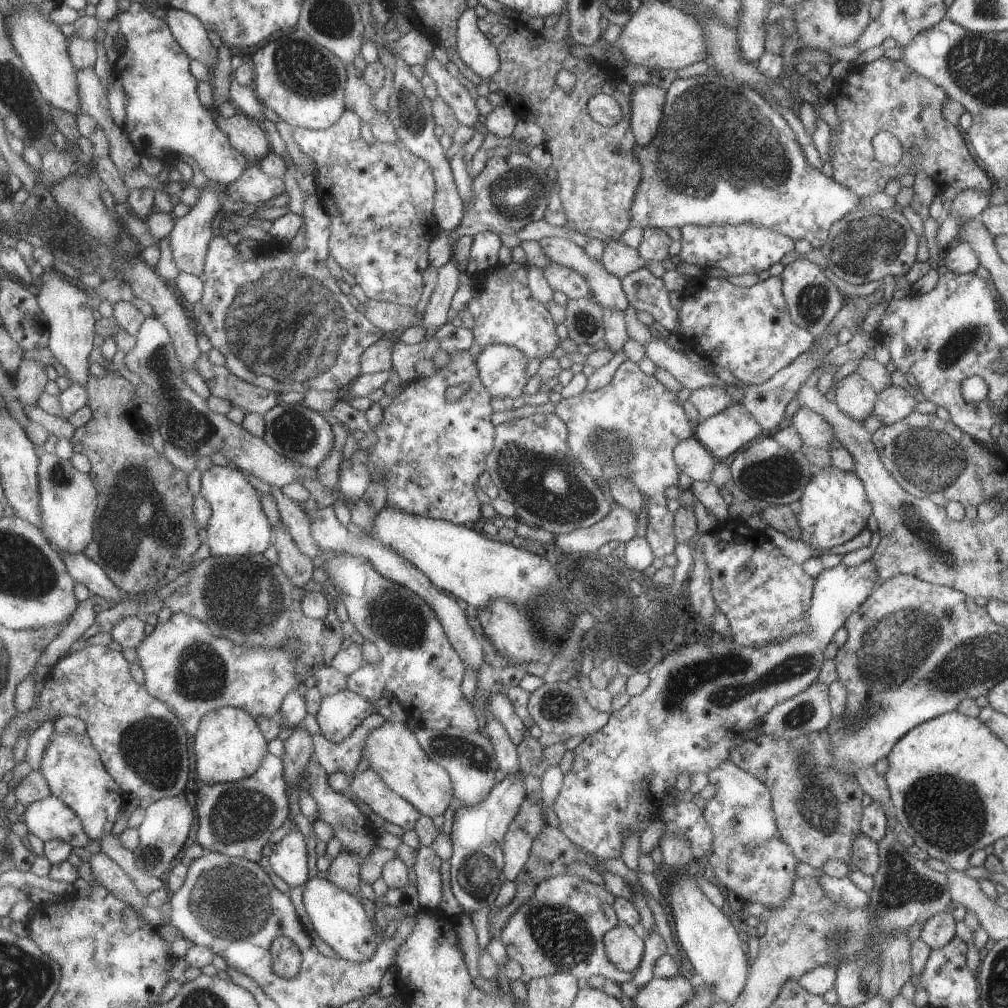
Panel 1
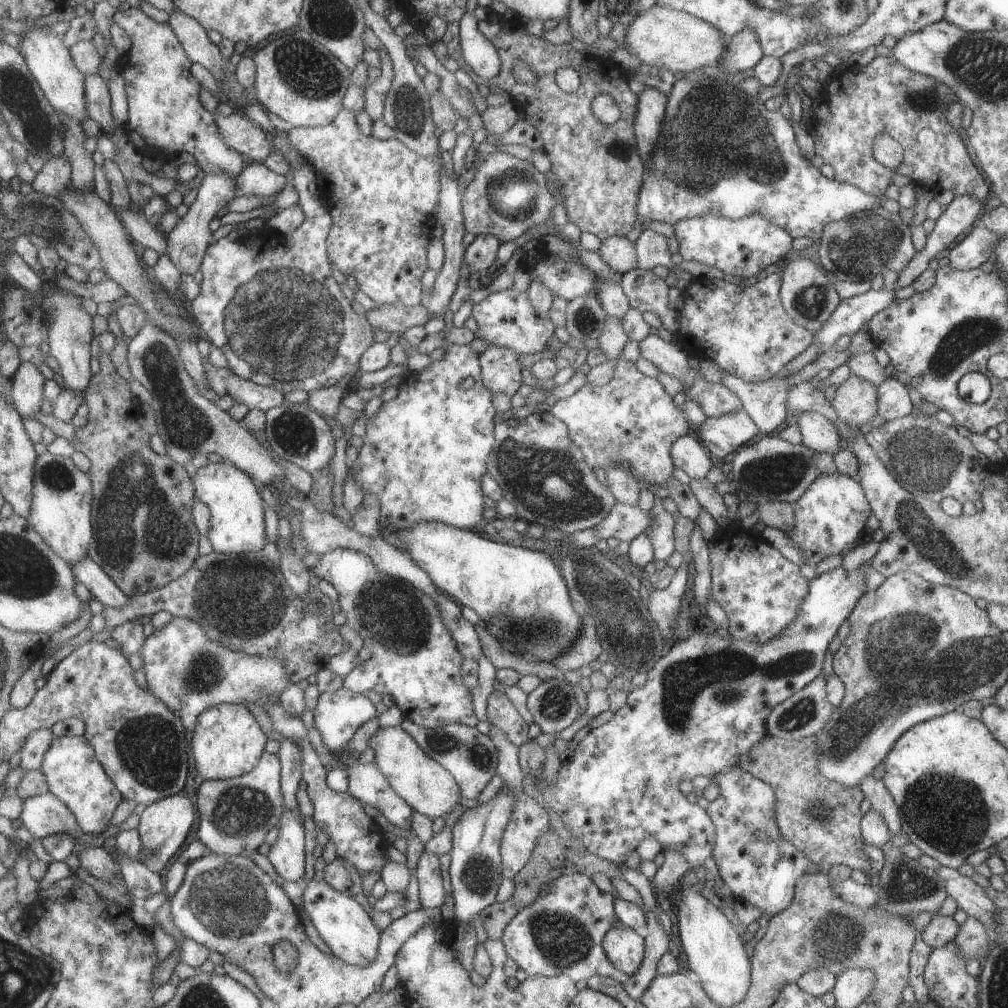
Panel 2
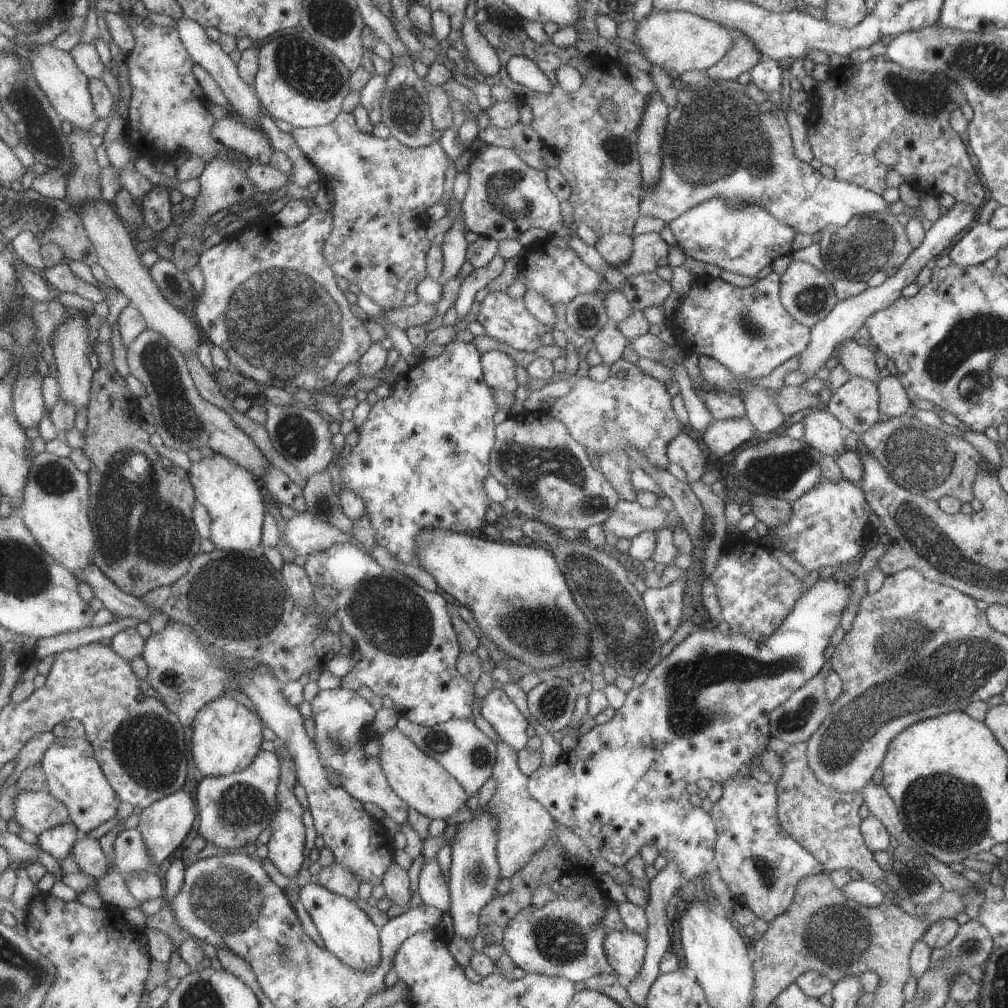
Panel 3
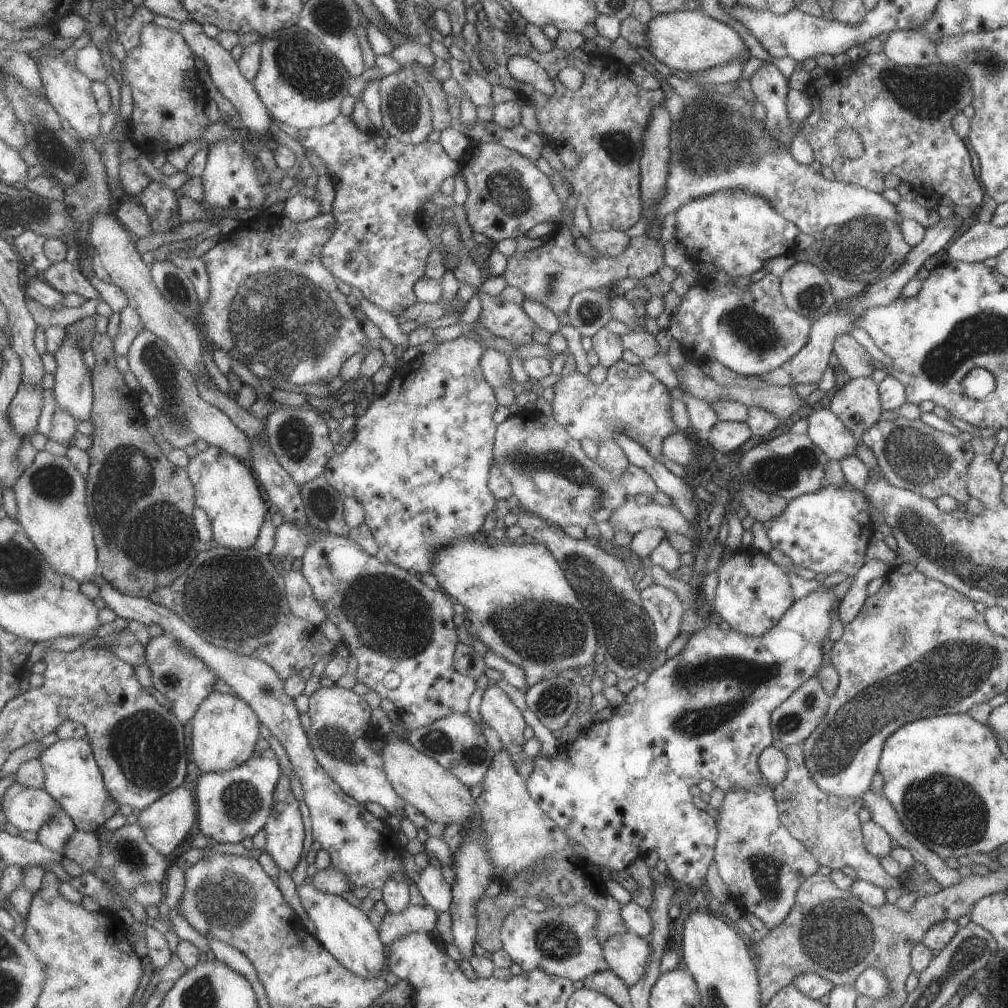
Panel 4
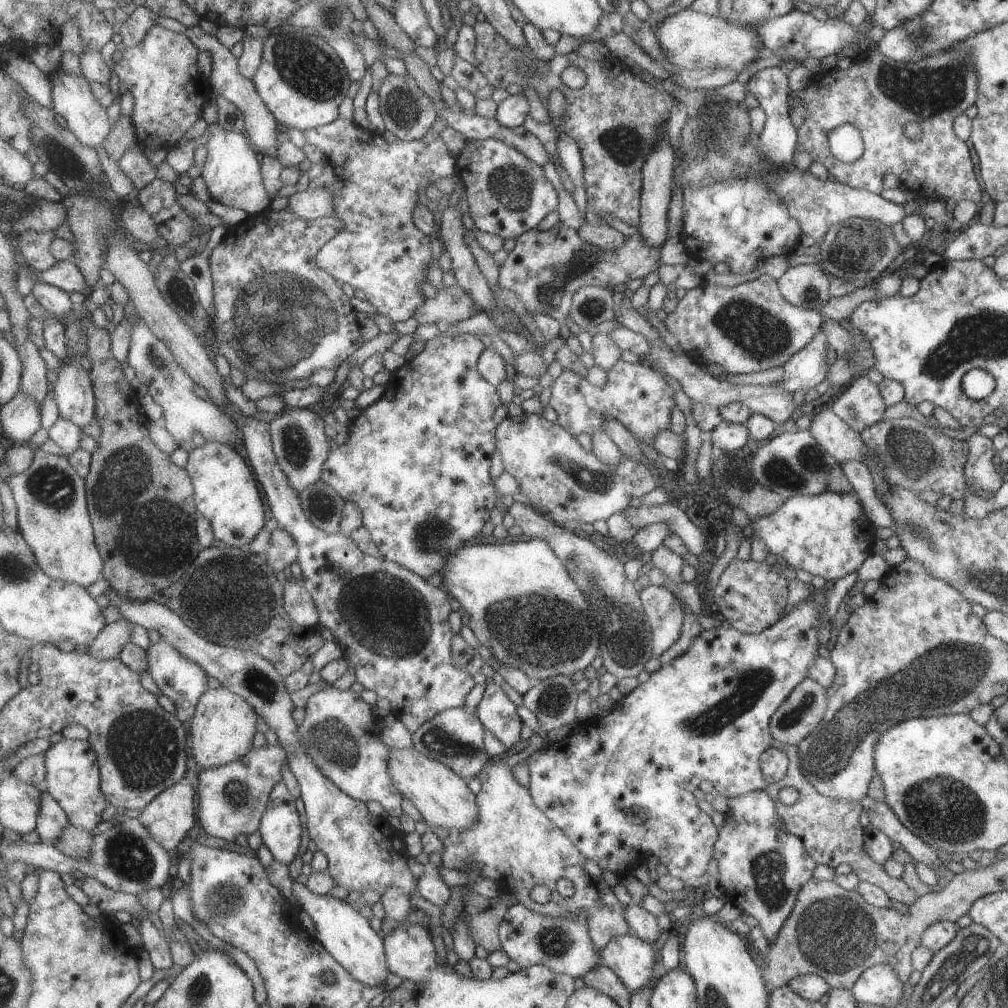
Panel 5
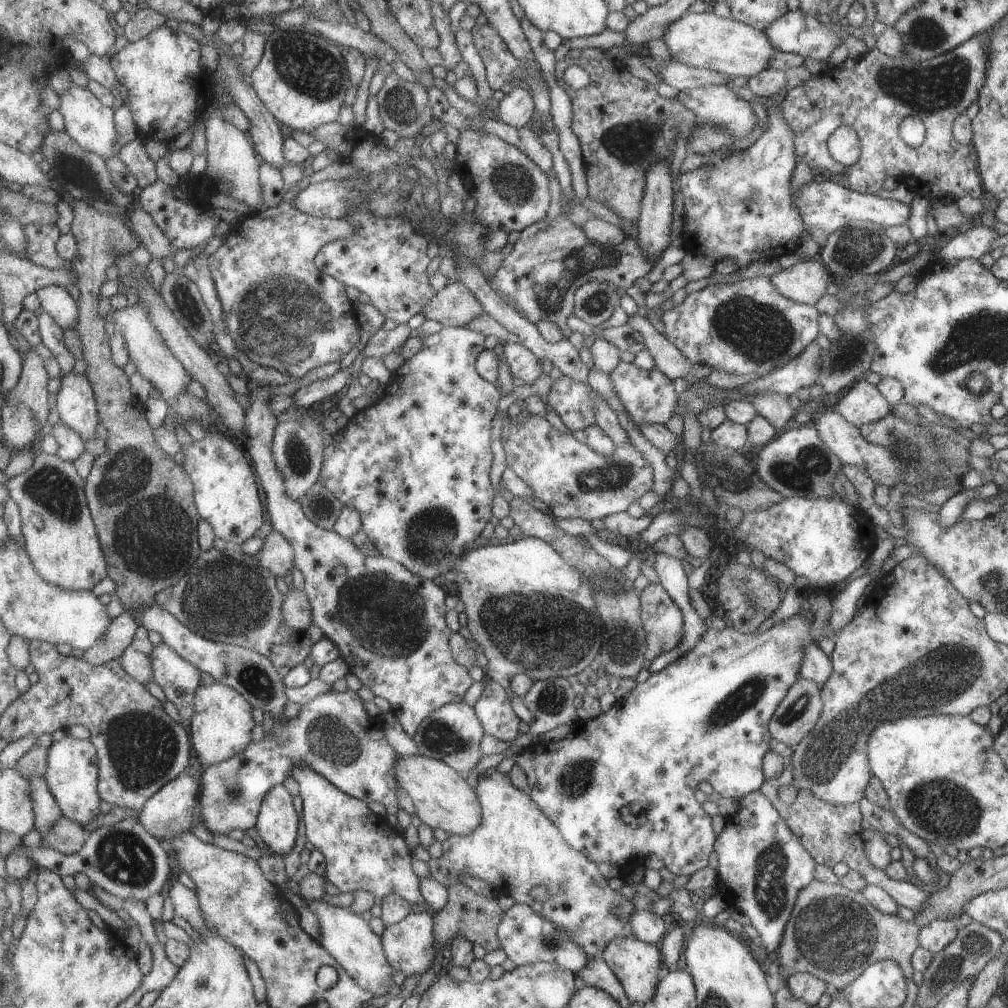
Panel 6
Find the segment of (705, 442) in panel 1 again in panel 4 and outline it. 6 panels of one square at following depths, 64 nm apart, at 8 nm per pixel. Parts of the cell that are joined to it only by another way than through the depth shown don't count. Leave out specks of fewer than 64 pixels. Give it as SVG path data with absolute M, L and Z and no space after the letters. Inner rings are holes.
M718 421L710 429L708 442L715 453L731 453L751 437L745 422Z

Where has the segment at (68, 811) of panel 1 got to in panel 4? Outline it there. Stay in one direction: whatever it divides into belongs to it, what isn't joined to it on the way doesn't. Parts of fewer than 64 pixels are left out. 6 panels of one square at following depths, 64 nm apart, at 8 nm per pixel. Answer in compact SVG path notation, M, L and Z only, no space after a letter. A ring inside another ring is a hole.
M19 782L8 788L2 803L7 822L21 833L39 833L49 823L49 818L61 808L45 789L32 789Z

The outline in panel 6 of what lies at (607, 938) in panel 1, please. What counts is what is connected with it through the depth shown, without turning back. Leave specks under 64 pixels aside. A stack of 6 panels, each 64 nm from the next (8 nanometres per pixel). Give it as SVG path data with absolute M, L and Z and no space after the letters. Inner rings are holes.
M633 936L617 938L609 943L604 950L601 960L613 972L630 1004L641 1004L652 1000L655 990L657 990L657 970L661 964L661 954L653 944L647 944L637 940Z

